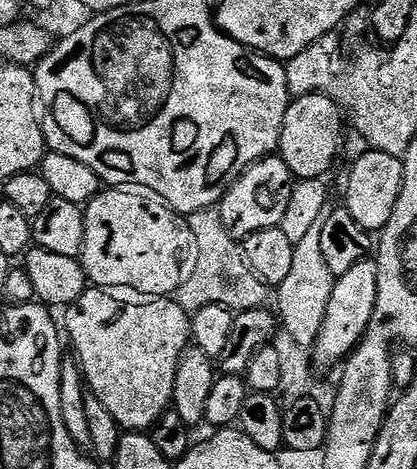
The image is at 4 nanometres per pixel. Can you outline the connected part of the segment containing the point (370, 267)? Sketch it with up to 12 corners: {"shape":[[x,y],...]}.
{"shape":[[375,260],[336,286],[316,340],[317,366],[339,366],[363,339],[377,299]]}

